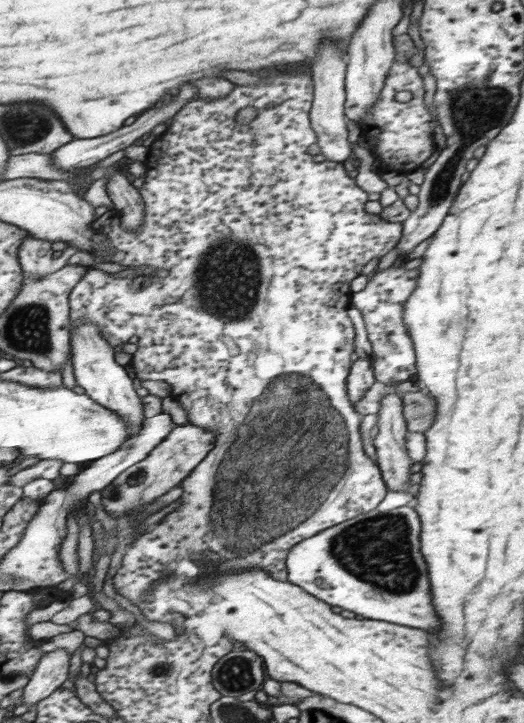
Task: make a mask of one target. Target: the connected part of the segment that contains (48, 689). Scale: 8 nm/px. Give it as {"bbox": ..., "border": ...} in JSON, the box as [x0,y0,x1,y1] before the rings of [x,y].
{"bbox":[21,649,71,706],"border":[[[57,649],[46,654],[36,672],[23,688],[21,695],[25,706],[37,705],[59,690],[69,680],[71,655],[67,650]]]}

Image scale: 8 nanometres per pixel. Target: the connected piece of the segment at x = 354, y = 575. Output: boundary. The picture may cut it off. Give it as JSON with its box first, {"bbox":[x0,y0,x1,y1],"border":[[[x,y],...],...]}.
{"bbox":[285,505,437,632],"border":[[[411,505],[393,508],[389,514],[381,514],[377,509],[361,513],[316,532],[291,547],[285,562],[287,580],[291,584],[299,585],[299,588],[317,600],[339,606],[341,610],[361,614],[363,618],[403,624],[409,628],[427,628],[427,632],[431,632],[437,626],[437,620],[427,592],[427,566],[419,544],[420,530],[421,522]]]}

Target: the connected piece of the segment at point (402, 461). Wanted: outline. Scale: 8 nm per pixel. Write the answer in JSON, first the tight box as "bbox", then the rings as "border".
{"bbox":[373,393,418,496],"border":[[[397,393],[385,394],[379,400],[379,410],[377,413],[377,436],[373,438],[376,460],[379,468],[382,469],[383,480],[387,483],[387,488],[391,491],[405,491],[415,496],[418,484],[409,484],[411,475],[410,466],[413,464],[407,454],[405,454],[405,444],[403,441],[406,426],[401,415],[401,397]]]}

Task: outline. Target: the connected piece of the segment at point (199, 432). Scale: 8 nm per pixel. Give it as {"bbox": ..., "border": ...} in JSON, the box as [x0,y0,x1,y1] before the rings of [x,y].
{"bbox":[101,422,216,518],"border":[[[191,422],[177,425],[167,439],[149,453],[148,458],[125,470],[119,475],[118,480],[113,480],[113,484],[101,492],[103,509],[109,516],[117,518],[139,505],[150,504],[159,496],[167,494],[171,488],[182,484],[206,458],[215,444],[215,438],[216,434],[213,431],[207,431],[205,427],[199,427]]]}

